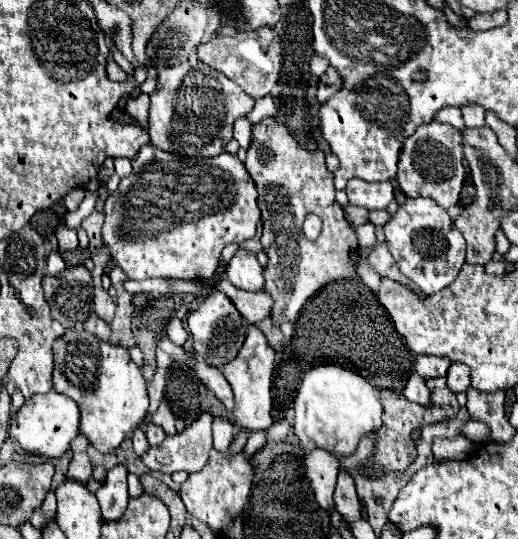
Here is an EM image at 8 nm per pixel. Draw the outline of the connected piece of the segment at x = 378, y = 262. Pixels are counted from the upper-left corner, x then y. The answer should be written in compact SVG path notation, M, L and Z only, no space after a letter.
M386 242L378 244L378 246L370 252L368 262L372 264L372 268L374 268L380 276L392 278L392 280L396 280L396 282L400 282L400 284L408 284L408 286L412 286L412 290L414 290L420 298L426 298L427 294L422 292L418 286L416 286L416 284L414 284L410 279L406 278L404 274L400 274L396 262L392 260L392 254L390 254Z

